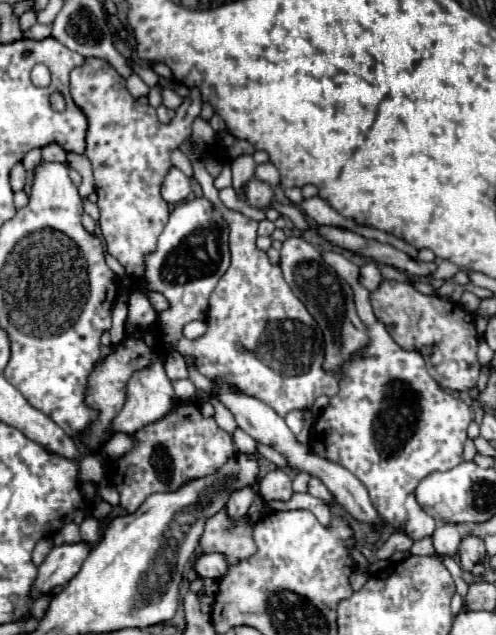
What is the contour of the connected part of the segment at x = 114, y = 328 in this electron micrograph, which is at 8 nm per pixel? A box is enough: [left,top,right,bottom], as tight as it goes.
[111,301,128,344]

